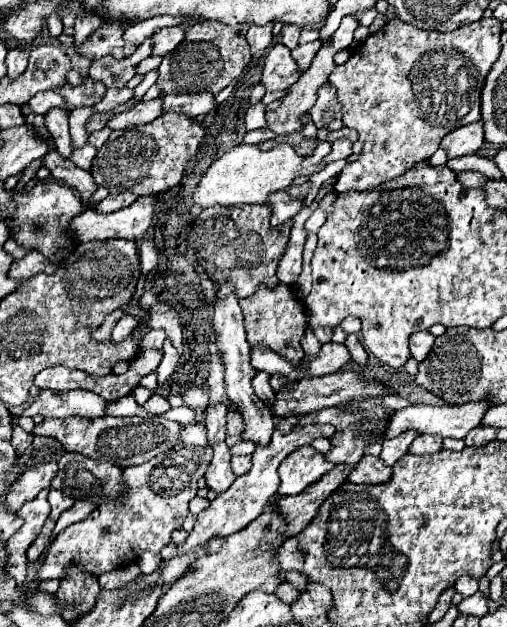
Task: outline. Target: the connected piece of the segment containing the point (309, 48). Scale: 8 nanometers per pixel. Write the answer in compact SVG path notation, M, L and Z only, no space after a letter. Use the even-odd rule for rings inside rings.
M314 40L314 42L302 44L302 46L298 46L298 48L294 48L294 50L292 50L292 58L296 60L296 64L300 66L300 70L302 70L302 72L304 72L304 70L308 70L308 66L310 66L312 58L316 56L316 52L320 50L320 46L322 46L322 42L320 42L320 40Z

